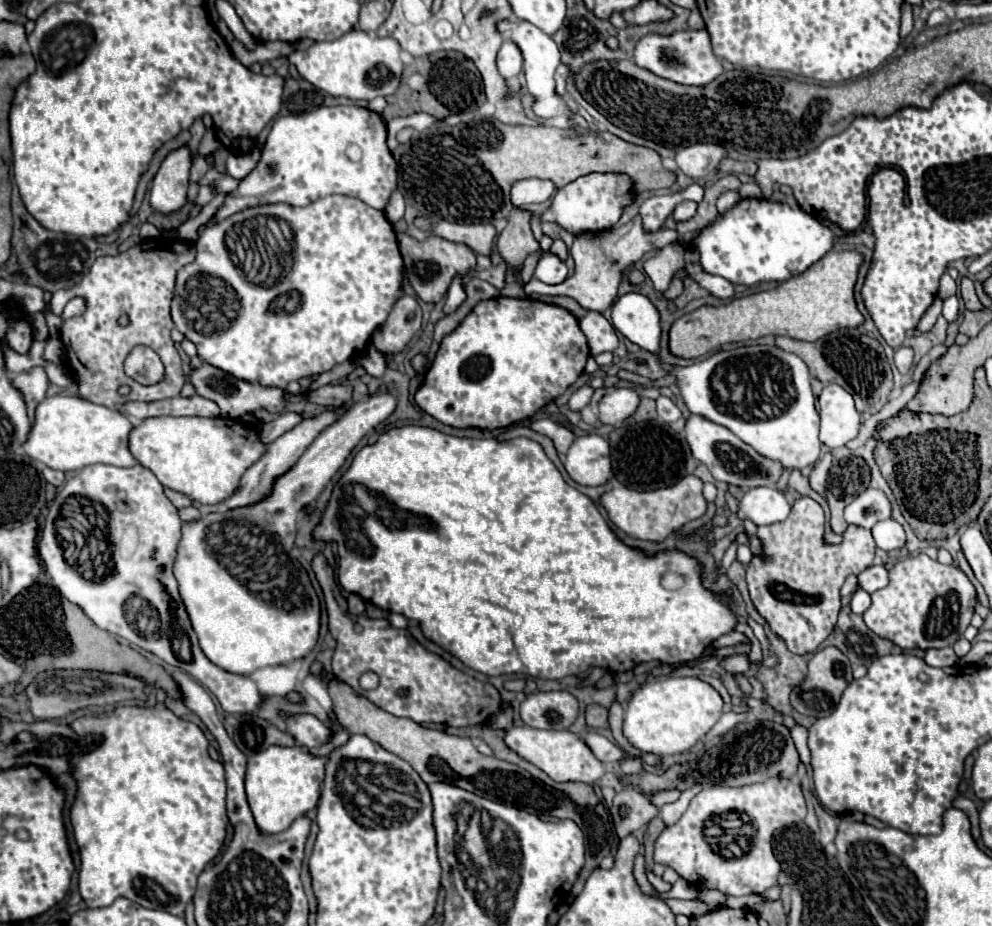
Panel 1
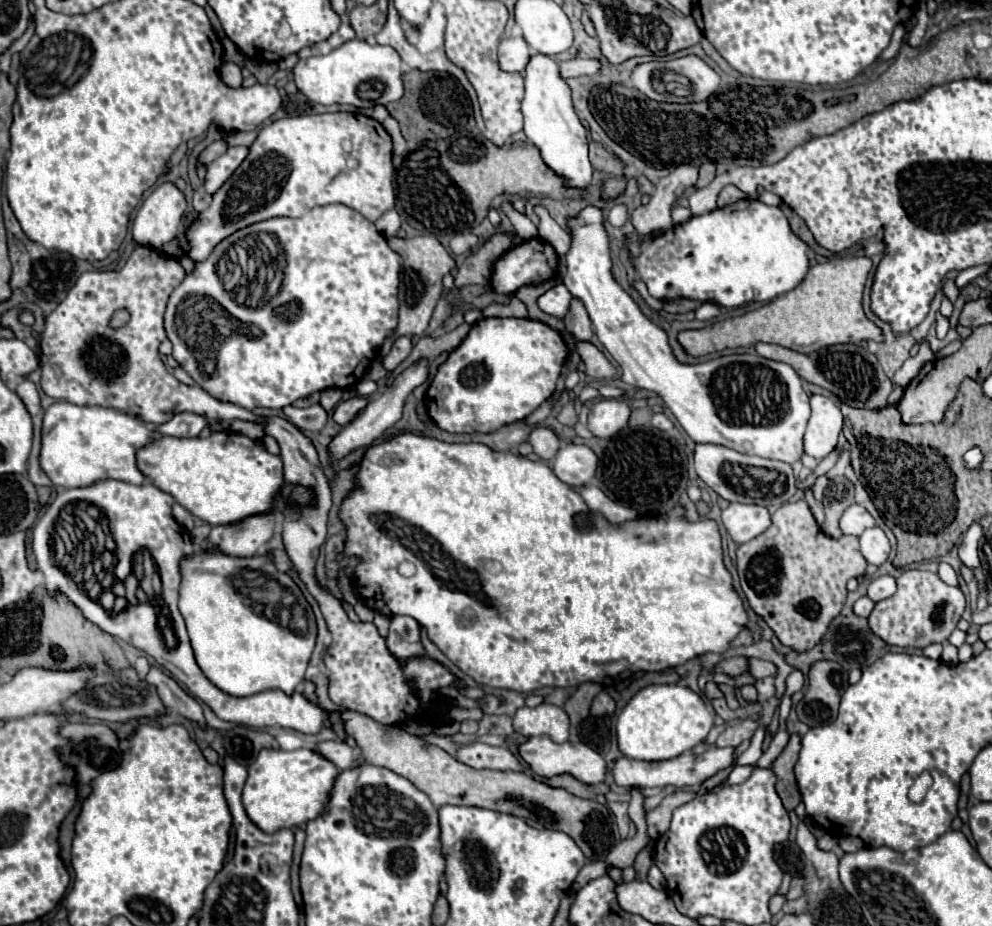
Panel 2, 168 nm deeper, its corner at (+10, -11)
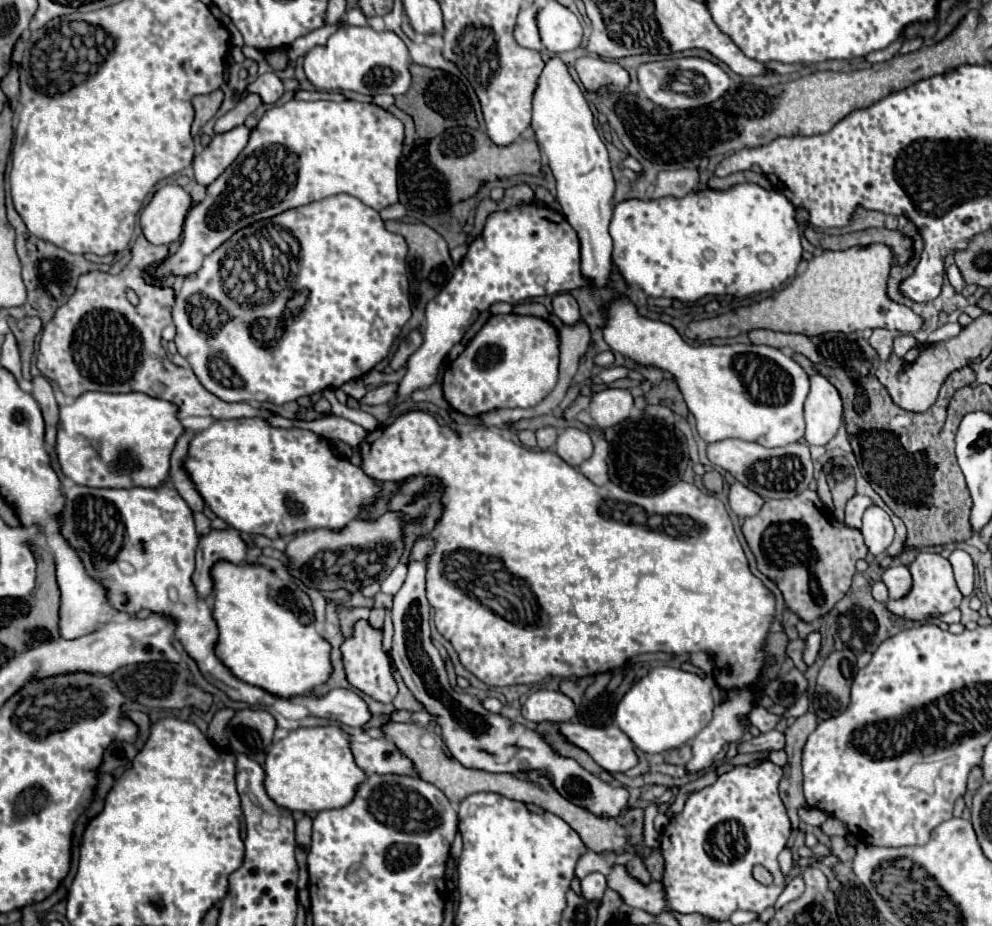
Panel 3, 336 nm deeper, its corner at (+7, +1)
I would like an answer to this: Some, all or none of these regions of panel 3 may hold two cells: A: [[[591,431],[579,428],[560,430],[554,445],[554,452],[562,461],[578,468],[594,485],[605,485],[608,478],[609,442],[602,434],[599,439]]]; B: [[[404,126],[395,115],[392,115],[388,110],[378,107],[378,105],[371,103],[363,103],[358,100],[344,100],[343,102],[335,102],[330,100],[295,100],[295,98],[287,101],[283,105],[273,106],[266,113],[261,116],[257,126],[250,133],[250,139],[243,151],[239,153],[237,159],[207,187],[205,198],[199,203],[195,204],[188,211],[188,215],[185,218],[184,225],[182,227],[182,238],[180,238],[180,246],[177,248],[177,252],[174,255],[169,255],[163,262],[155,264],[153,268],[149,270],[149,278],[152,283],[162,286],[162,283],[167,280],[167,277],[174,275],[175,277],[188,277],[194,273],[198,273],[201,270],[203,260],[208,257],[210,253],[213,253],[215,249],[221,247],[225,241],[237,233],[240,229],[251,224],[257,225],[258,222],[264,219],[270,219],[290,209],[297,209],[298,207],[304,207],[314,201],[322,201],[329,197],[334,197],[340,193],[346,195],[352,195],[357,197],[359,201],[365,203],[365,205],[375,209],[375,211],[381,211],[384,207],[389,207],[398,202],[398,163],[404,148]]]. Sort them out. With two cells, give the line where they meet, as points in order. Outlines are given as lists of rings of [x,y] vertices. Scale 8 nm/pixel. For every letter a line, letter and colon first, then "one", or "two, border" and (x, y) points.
A: two, border (593, 437), (593, 450), (591, 454), (577, 467)
B: one

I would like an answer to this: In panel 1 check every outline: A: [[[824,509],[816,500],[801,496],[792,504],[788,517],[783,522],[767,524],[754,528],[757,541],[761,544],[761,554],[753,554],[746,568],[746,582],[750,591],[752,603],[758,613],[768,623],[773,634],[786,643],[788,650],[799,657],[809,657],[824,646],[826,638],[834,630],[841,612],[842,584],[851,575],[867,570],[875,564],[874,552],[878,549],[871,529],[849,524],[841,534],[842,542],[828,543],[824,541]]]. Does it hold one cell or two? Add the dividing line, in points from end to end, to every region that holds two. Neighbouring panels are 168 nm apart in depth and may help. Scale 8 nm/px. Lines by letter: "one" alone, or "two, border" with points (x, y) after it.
A: one

